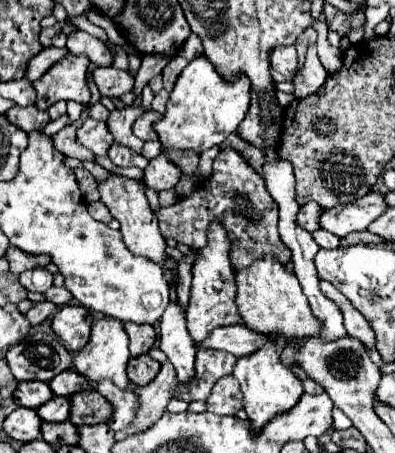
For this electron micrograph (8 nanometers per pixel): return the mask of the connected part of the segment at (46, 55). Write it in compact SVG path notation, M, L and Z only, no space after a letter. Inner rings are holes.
M43 48L39 54L35 54L35 58L31 58L31 62L27 62L27 80L35 82L39 76L43 76L55 62L59 62L65 56L67 48Z

